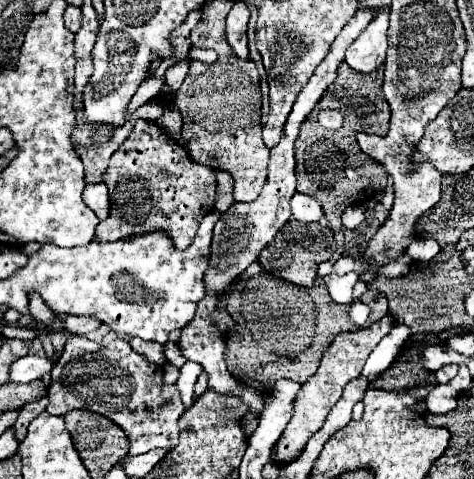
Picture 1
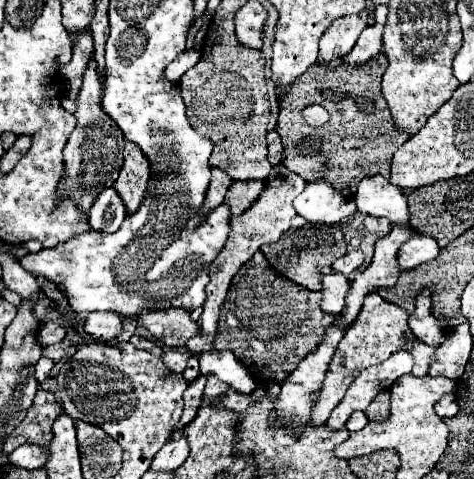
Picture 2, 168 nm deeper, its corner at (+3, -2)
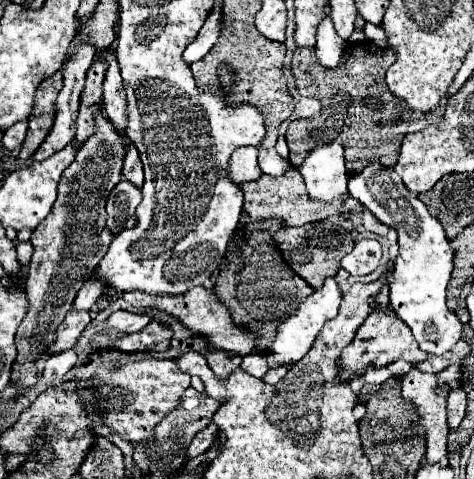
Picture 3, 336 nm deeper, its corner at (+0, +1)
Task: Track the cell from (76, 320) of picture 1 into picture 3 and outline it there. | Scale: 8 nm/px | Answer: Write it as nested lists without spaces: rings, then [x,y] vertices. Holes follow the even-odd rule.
[[[116,311],[104,321],[104,329],[114,329],[118,333],[134,333],[146,327],[150,321],[152,321],[152,315],[146,315],[146,313]]]

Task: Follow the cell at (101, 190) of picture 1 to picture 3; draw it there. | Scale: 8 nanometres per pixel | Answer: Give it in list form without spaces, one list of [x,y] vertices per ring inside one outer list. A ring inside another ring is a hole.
[[[122,179],[110,193],[106,203],[106,225],[112,233],[122,233],[136,225],[136,207],[142,201],[142,191],[130,181]]]

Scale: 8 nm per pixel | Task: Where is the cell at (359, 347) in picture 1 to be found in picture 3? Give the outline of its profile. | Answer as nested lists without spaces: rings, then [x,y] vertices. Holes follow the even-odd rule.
[[[380,307],[378,311],[372,311],[366,321],[362,323],[362,327],[358,329],[354,341],[342,351],[342,367],[340,367],[340,379],[342,383],[348,383],[348,375],[352,373],[362,373],[368,363],[376,365],[376,367],[384,367],[384,365],[390,365],[392,361],[398,361],[398,359],[404,359],[408,363],[420,363],[426,359],[426,353],[418,347],[414,335],[410,333],[410,329],[404,325],[402,319],[398,319],[396,315],[392,315],[388,309]]]

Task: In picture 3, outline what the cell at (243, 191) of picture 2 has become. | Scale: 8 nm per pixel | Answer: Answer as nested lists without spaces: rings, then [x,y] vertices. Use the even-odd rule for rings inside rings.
[[[294,167],[280,177],[262,175],[258,181],[242,183],[242,191],[244,191],[244,211],[250,215],[252,221],[282,219],[282,223],[286,227],[300,227],[300,225],[306,225],[312,221],[322,221],[326,217],[334,217],[334,215],[350,215],[350,209],[344,207],[346,197],[342,197],[342,201],[330,201],[330,205],[322,205],[320,201],[310,201],[310,197],[306,197],[306,187],[304,187],[302,175]]]

